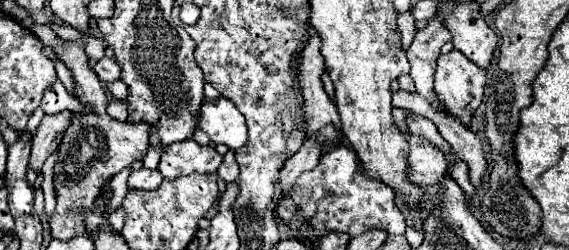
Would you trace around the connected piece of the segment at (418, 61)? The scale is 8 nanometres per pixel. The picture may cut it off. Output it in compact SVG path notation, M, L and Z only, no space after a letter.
M438 18L428 20L428 26L416 32L412 46L406 50L410 62L410 76L416 84L416 92L426 100L430 100L430 104L438 112L444 112L444 106L440 104L434 90L434 60L440 56L440 48L450 38L452 38L450 32Z

